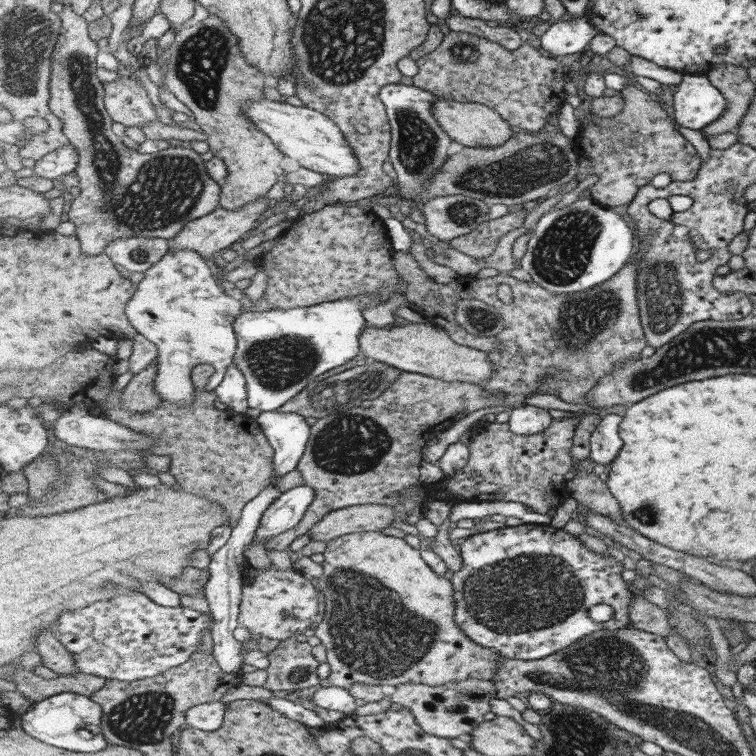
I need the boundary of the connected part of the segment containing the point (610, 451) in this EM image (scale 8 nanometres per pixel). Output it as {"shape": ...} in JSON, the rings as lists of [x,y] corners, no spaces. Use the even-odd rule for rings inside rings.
{"shape":[[[613,413],[606,415],[595,428],[591,437],[592,454],[590,457],[599,465],[611,465],[624,448],[625,441],[619,434],[621,422],[623,422],[623,416]]]}

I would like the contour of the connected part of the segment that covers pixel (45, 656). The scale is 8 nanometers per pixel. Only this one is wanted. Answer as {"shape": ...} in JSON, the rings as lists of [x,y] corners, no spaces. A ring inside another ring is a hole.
{"shape":[[[51,628],[37,636],[36,649],[42,657],[43,665],[62,676],[78,672],[76,661]]]}

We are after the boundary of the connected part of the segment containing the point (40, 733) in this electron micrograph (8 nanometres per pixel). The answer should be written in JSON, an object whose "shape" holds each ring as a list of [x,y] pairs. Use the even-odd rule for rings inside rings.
{"shape":[[[63,692],[30,706],[22,716],[22,729],[47,744],[79,753],[96,753],[109,746],[103,735],[103,707],[91,697]]]}

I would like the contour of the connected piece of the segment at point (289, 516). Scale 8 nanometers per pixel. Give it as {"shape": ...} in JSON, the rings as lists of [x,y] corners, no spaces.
{"shape":[[[307,485],[297,486],[281,494],[265,511],[261,527],[255,533],[255,542],[265,545],[271,538],[295,528],[315,498],[315,490]]]}

